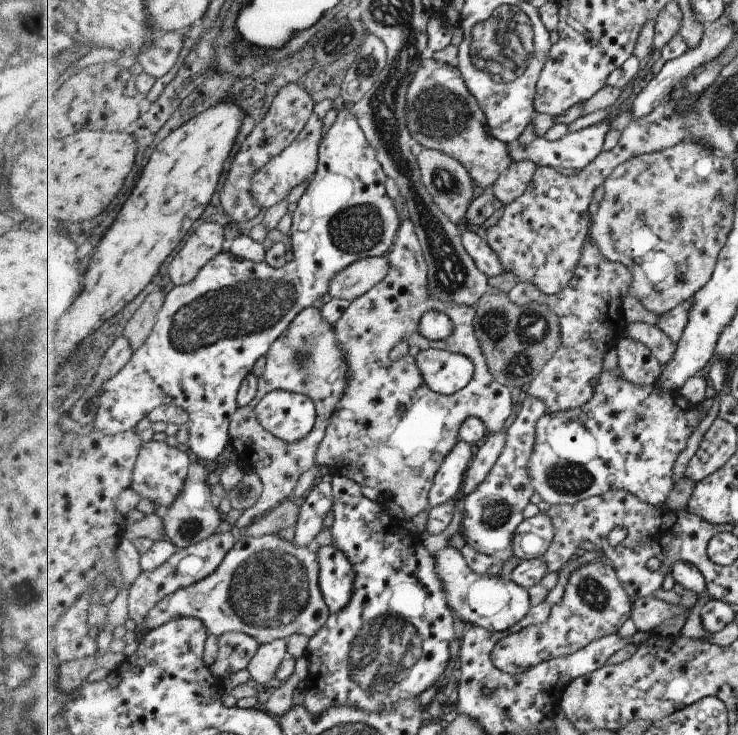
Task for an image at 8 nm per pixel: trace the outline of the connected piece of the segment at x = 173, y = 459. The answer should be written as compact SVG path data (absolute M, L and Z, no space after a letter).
M149 441L144 443L140 456L133 472L133 490L141 496L153 502L154 507L171 508L173 502L181 496L185 490L185 480L189 478L189 469L192 465L189 456L179 448L167 446L163 441Z

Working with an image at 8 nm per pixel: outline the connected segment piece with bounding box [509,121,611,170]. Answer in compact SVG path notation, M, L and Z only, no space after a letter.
M601 121L580 131L569 133L555 142L549 142L547 138L537 137L528 146L523 146L517 139L515 142L509 143L509 156L513 158L515 163L517 161L533 161L540 167L557 167L559 170L563 170L563 168L583 170L604 151L604 144L610 130L609 123Z

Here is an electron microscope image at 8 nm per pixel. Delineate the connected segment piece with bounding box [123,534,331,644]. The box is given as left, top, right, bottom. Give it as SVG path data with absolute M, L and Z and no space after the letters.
M243 534L215 573L195 585L165 596L148 618L145 618L145 622L141 626L137 625L132 633L127 633L123 640L126 643L137 640L139 632L145 635L167 622L185 617L199 618L208 627L209 634L218 638L229 632L243 632L258 639L260 644L267 644L276 639L289 640L295 634L303 634L311 639L320 633L331 616L321 593L320 556L317 549L313 545L297 545L293 540L289 542L281 536L249 537Z

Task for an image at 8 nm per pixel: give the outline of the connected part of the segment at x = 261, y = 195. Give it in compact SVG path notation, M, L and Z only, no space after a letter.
M331 99L317 103L312 117L308 120L308 124L305 125L305 130L301 132L297 140L287 150L283 150L279 156L273 158L269 164L265 164L253 176L253 196L257 198L257 202L261 204L262 208L270 209L272 206L279 204L281 200L285 200L291 194L291 190L295 186L305 184L317 172L319 166L318 152L322 141L321 138L323 138L323 130L325 130L323 128L323 118L328 110L339 108L339 105L340 101Z

